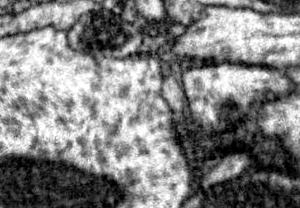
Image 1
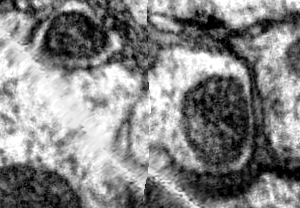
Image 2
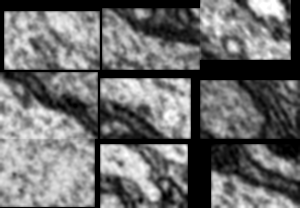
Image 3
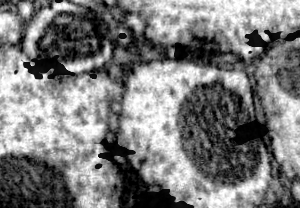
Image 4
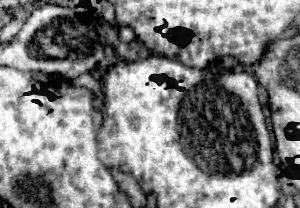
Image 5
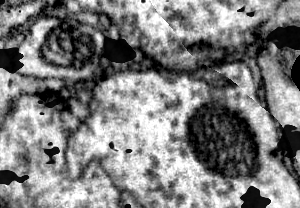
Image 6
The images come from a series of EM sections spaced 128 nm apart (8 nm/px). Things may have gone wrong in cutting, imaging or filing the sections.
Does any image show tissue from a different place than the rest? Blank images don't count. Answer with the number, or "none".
3

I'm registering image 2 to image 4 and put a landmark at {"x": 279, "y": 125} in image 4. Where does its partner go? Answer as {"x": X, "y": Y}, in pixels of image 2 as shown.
{"x": 278, "y": 106}

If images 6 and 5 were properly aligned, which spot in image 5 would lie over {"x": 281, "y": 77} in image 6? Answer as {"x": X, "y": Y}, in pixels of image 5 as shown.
{"x": 288, "y": 87}

